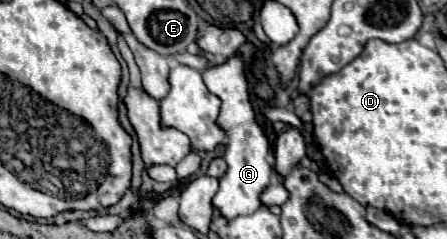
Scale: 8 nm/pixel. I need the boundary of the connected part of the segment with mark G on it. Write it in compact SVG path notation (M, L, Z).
M233 56L227 62L211 70L205 70L203 78L209 90L217 94L223 102L217 122L221 122L221 128L225 128L227 132L227 146L225 146L227 172L219 178L219 190L213 196L213 208L219 210L219 214L225 216L227 220L233 220L239 214L253 214L257 208L263 206L261 194L271 184L273 174L273 166L267 162L271 145L267 142L261 126L255 122L253 104L247 92L249 84L243 72L243 60L239 56Z

